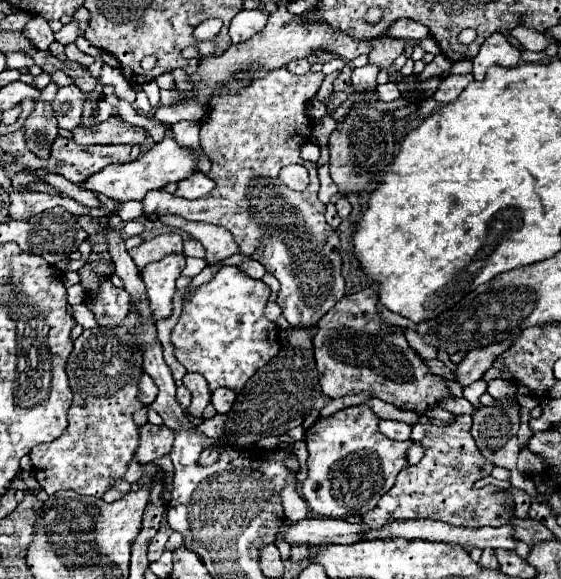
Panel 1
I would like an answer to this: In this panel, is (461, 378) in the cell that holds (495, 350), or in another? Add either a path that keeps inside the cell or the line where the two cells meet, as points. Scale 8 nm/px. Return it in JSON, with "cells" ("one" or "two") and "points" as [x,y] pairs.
{"cells":"one","points":[[472,360],[460,376]]}

